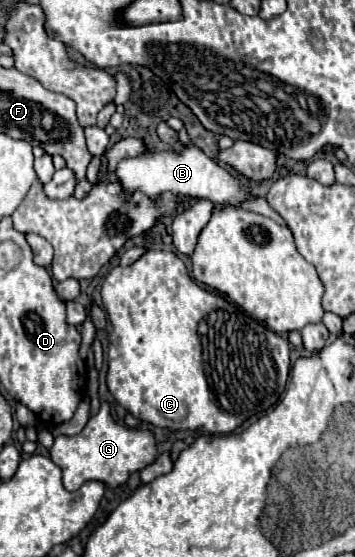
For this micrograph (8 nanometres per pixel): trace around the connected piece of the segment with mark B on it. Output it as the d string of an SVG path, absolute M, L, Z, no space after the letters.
M183 148L183 150L167 150L167 152L151 152L139 154L135 158L123 158L115 168L115 178L123 186L127 194L143 192L153 202L161 200L161 194L171 192L175 196L185 196L189 200L211 200L213 204L231 204L239 206L241 202L249 200L253 194L241 184L241 176L231 174L229 170L221 168L215 160L205 156L199 148Z

